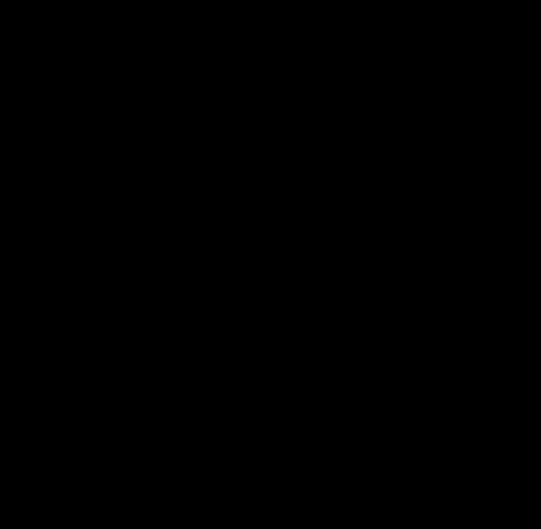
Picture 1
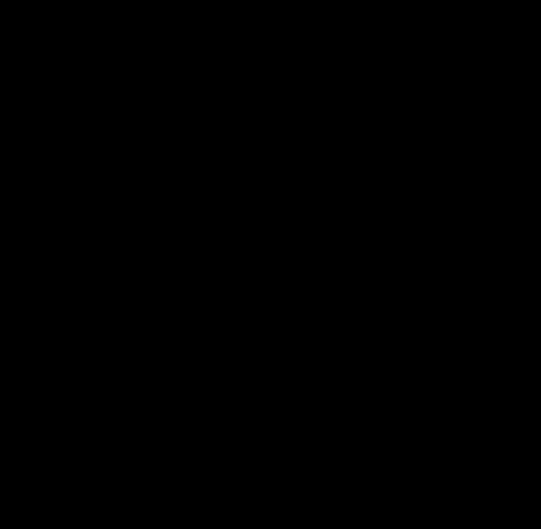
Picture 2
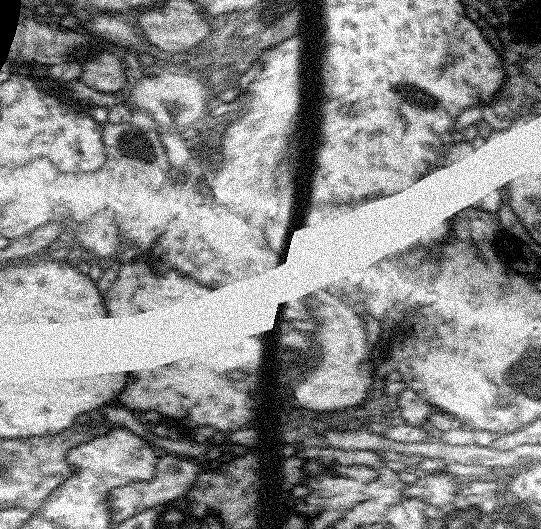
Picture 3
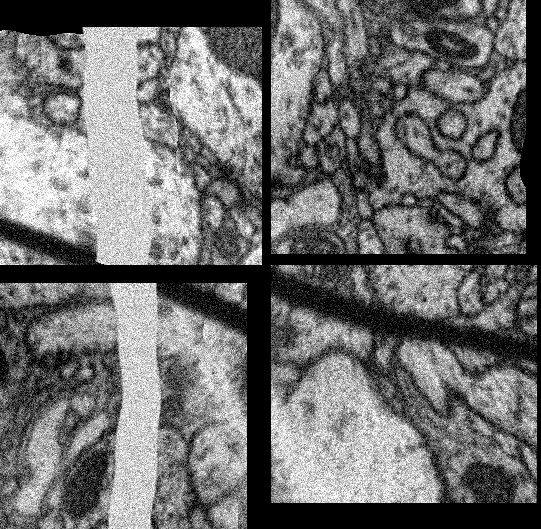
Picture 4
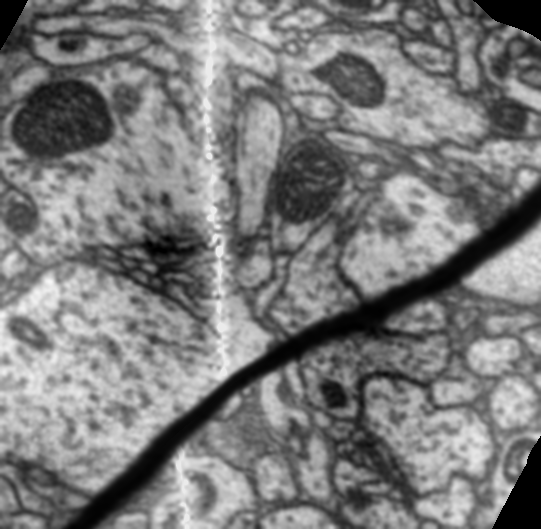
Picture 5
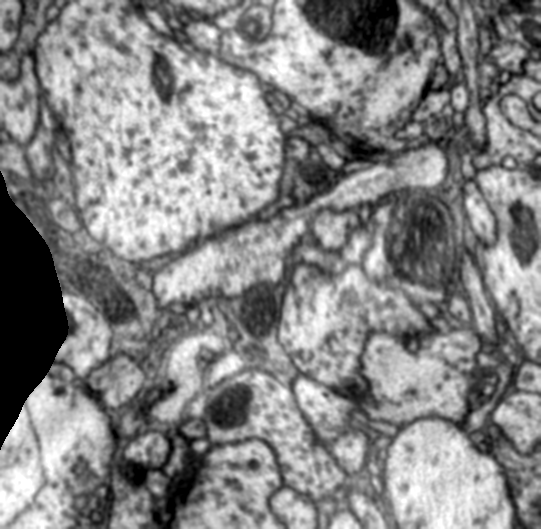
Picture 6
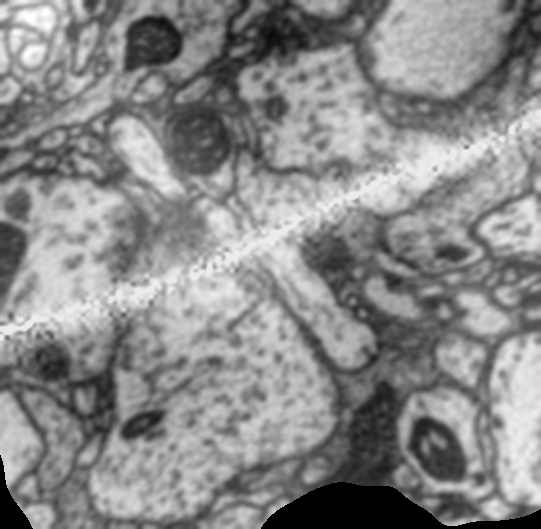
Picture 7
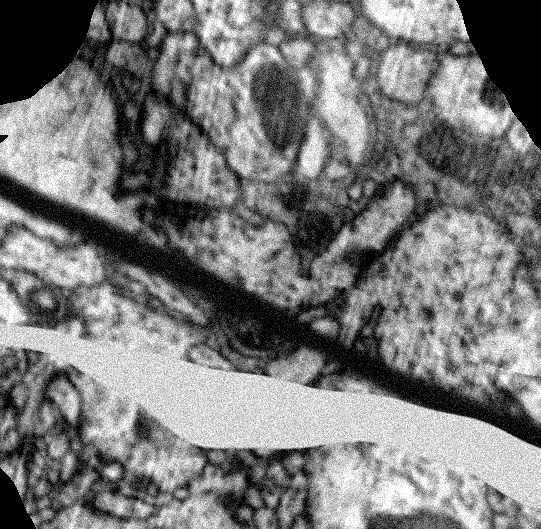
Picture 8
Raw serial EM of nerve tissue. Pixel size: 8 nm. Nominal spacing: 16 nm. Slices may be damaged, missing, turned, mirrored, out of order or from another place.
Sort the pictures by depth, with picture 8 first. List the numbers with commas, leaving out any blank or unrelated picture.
8, 4, 6, 3, 5, 7

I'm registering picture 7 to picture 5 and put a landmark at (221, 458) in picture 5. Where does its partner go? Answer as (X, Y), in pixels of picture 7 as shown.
(416, 390)

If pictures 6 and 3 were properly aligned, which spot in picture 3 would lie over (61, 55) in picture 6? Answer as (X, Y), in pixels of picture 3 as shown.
(436, 5)

